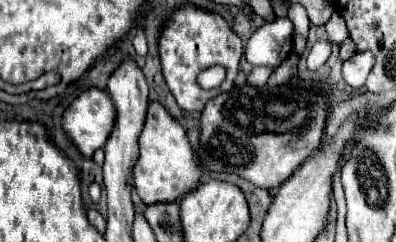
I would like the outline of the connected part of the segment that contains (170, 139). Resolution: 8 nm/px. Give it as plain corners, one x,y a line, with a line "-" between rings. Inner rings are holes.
150,104
144,130
140,134
140,158
134,168
134,188
142,204
170,204
188,192
194,192
202,182
202,166
198,164
186,130
162,108

